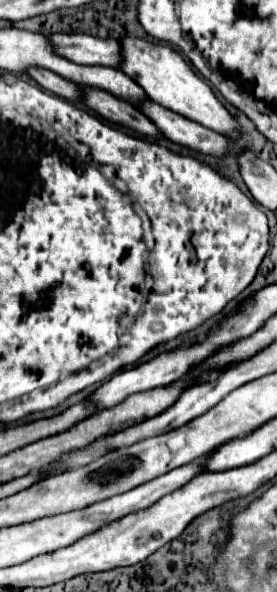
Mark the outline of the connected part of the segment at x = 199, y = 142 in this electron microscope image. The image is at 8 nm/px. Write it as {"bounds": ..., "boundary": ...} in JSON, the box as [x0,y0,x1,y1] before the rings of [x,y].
{"bounds":[135,99,227,157],"boundary":[[[151,99],[139,101],[135,103],[135,107],[143,113],[147,113],[147,117],[151,119],[151,123],[155,123],[155,127],[171,141],[197,149],[201,153],[209,153],[215,157],[221,157],[227,151],[227,141],[225,137],[221,137],[219,133],[175,113],[165,109],[159,103],[153,103]]]}

